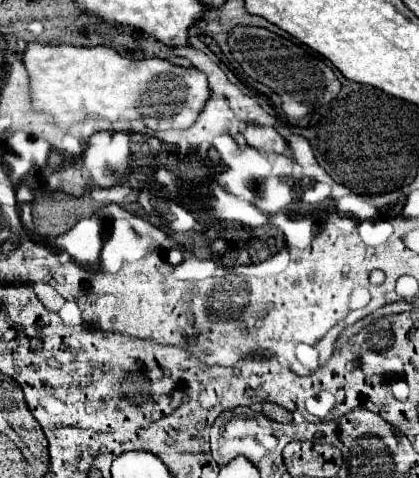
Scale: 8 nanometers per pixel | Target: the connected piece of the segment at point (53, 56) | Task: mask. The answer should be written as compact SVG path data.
M29 43L27 51L23 55L23 63L31 77L31 99L33 109L49 113L59 127L71 127L85 119L87 115L97 115L103 119L117 121L123 113L133 111L141 105L153 105L153 117L159 119L161 129L187 129L195 123L197 115L201 113L205 101L209 99L209 85L207 77L189 67L177 67L163 59L143 59L133 61L127 57L121 57L111 47L75 47L75 45L41 45L41 43Z

